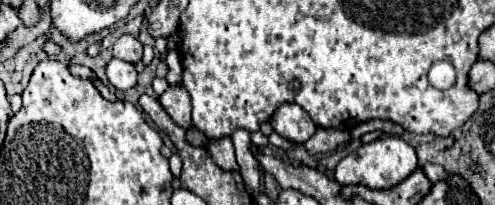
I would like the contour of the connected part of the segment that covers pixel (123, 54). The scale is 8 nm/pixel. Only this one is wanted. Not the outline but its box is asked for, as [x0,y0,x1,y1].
[113,34,143,62]

